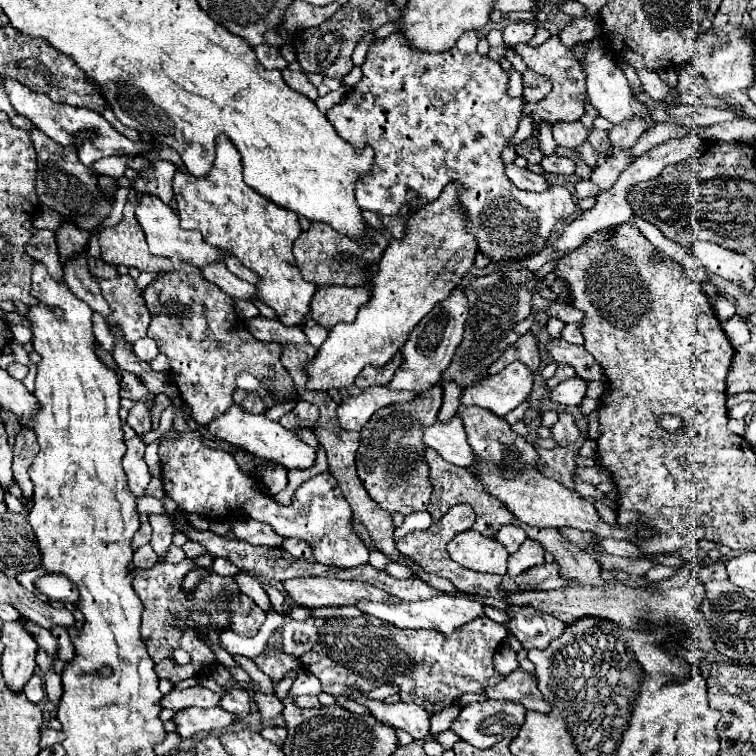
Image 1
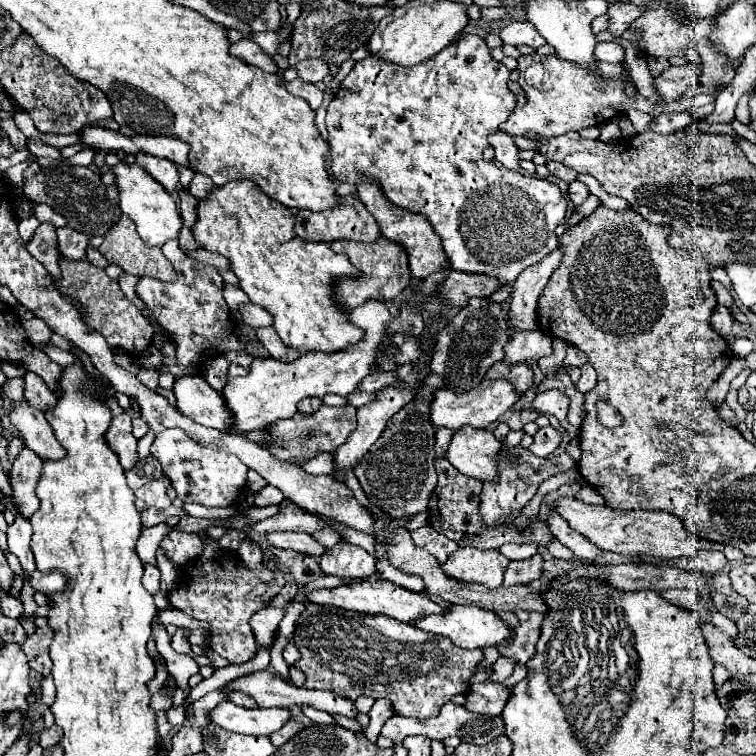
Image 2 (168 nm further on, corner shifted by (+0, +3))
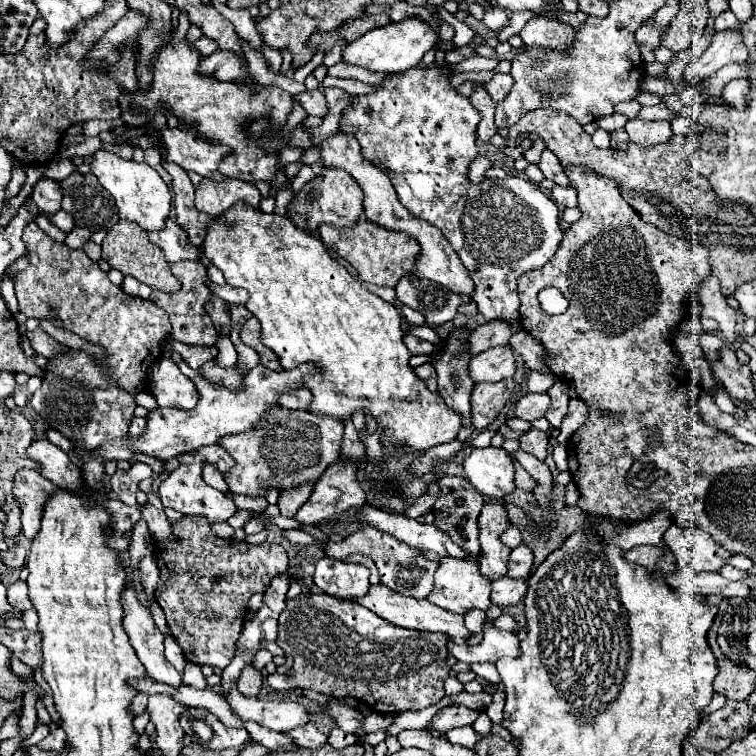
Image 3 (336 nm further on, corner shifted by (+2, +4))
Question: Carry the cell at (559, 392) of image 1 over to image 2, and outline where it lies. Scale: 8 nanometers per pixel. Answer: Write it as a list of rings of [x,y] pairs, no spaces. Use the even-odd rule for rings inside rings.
[[[546,391],[546,393],[538,393],[536,399],[532,401],[532,407],[538,413],[544,415],[554,415],[560,423],[560,431],[564,431],[570,439],[576,439],[578,429],[574,425],[568,423],[566,415],[568,415],[568,397],[560,391]]]

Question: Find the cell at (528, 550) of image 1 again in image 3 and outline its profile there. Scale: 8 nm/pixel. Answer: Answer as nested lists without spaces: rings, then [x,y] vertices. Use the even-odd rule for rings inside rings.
[[[504,574],[502,578],[494,580],[492,582],[492,602],[498,604],[498,606],[510,606],[510,604],[516,604],[520,598],[524,598],[528,590],[528,584],[526,584],[526,578],[512,578],[508,574]]]

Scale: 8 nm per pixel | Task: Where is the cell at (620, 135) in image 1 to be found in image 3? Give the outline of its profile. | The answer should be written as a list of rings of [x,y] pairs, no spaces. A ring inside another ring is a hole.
[[[738,26],[736,30],[714,34],[710,48],[706,48],[706,52],[702,52],[702,56],[694,60],[694,72],[700,78],[708,78],[724,64],[730,62],[744,64],[746,58],[748,58],[748,48],[744,46],[742,40],[742,26]]]

